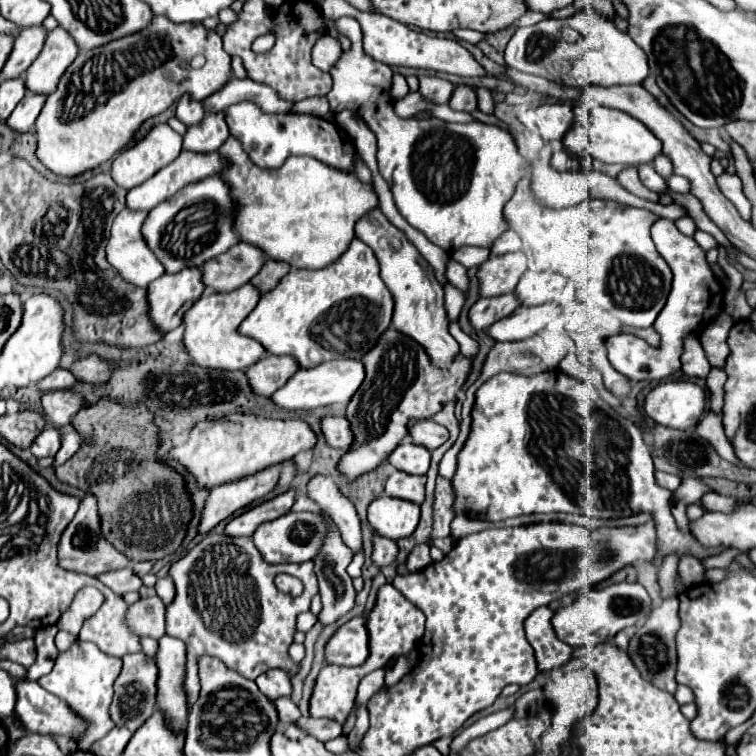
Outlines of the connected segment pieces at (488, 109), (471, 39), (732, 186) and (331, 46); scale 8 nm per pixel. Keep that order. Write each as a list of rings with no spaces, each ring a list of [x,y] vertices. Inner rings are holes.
[[[478,87],[478,109],[486,115],[494,113],[494,101],[492,101],[492,95],[486,87]]]
[[[454,29],[450,31],[456,39],[462,39],[462,41],[468,41],[468,43],[480,43],[484,39],[482,33],[478,31],[470,31],[470,29]]]
[[[722,173],[716,179],[716,183],[718,183],[720,191],[736,205],[738,213],[742,215],[742,219],[750,221],[750,201],[742,193],[742,183],[740,183],[738,175],[734,175],[734,173]]]
[[[324,35],[314,47],[312,47],[312,63],[322,69],[328,71],[340,57],[342,49],[340,43],[336,43],[336,39],[330,39],[328,35]]]

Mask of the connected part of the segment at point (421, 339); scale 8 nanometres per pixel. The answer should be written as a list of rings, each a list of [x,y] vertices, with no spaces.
[[[380,209],[372,211],[370,215],[366,215],[356,223],[356,237],[366,241],[380,261],[382,281],[386,283],[386,287],[394,297],[392,327],[402,335],[408,335],[410,339],[420,343],[426,355],[430,355],[430,361],[434,361],[434,367],[446,369],[460,353],[460,347],[448,331],[448,317],[444,309],[444,289],[436,281],[428,261],[418,253],[418,249],[406,239],[404,233],[396,229],[382,215]]]

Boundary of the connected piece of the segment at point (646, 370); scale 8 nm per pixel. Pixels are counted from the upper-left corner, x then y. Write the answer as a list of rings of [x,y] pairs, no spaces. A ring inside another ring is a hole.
[[[658,219],[652,225],[652,239],[660,255],[666,259],[666,263],[670,265],[674,273],[672,291],[668,295],[664,309],[660,311],[656,319],[656,331],[662,337],[662,347],[654,349],[644,339],[624,335],[624,333],[606,339],[608,359],[612,367],[632,381],[646,381],[646,383],[670,379],[672,373],[680,371],[680,355],[684,351],[684,337],[690,333],[700,335],[722,313],[722,307],[716,307],[716,305],[722,305],[722,285],[710,271],[710,265],[706,261],[706,253],[702,251],[702,247],[692,237],[682,235],[676,229],[674,221],[670,219]]]

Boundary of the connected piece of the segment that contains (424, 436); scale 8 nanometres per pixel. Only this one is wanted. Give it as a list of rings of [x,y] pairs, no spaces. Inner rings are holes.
[[[420,421],[420,423],[412,425],[410,435],[412,435],[412,441],[416,445],[422,445],[422,447],[426,447],[430,451],[444,445],[448,441],[448,437],[450,437],[446,427],[434,423],[434,421]]]

